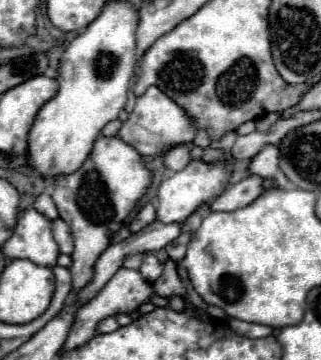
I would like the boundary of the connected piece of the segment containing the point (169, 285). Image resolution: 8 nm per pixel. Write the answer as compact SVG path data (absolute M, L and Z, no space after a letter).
M173 259L165 261L165 271L163 275L151 283L153 293L159 297L171 297L171 295L185 295L185 289L181 285L179 273L177 273L177 263Z

